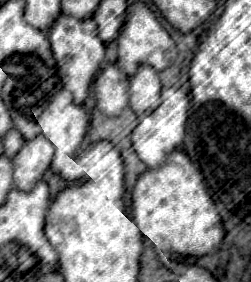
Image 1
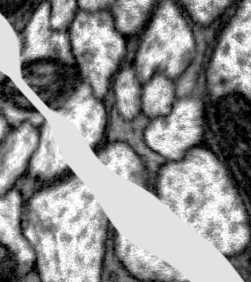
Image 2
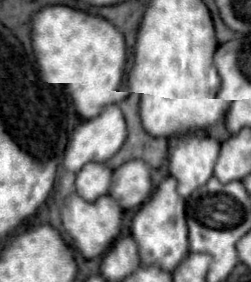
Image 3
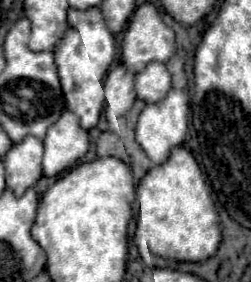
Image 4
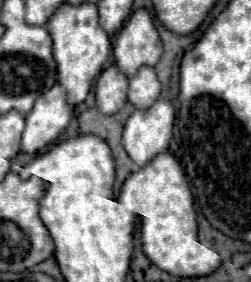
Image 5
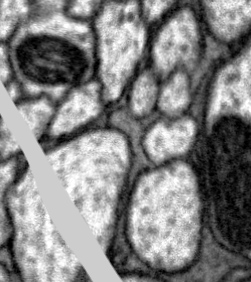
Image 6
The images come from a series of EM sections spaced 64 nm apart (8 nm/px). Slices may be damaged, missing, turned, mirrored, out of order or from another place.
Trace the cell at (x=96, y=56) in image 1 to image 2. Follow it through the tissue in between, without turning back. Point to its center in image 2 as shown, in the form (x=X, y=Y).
(x=97, y=46)

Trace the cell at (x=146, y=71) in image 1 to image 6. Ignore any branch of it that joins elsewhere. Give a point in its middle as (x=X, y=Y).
(x=174, y=97)

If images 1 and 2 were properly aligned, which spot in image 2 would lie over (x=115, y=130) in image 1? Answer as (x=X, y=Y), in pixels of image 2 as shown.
(x=130, y=133)

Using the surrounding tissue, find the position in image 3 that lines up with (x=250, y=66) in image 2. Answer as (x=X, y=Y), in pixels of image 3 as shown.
(x=14, y=176)

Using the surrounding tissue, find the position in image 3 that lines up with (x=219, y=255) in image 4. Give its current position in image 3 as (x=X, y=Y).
(x=41, y=6)

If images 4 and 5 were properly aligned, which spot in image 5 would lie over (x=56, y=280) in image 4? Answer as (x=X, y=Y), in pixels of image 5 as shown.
(x=64, y=270)

